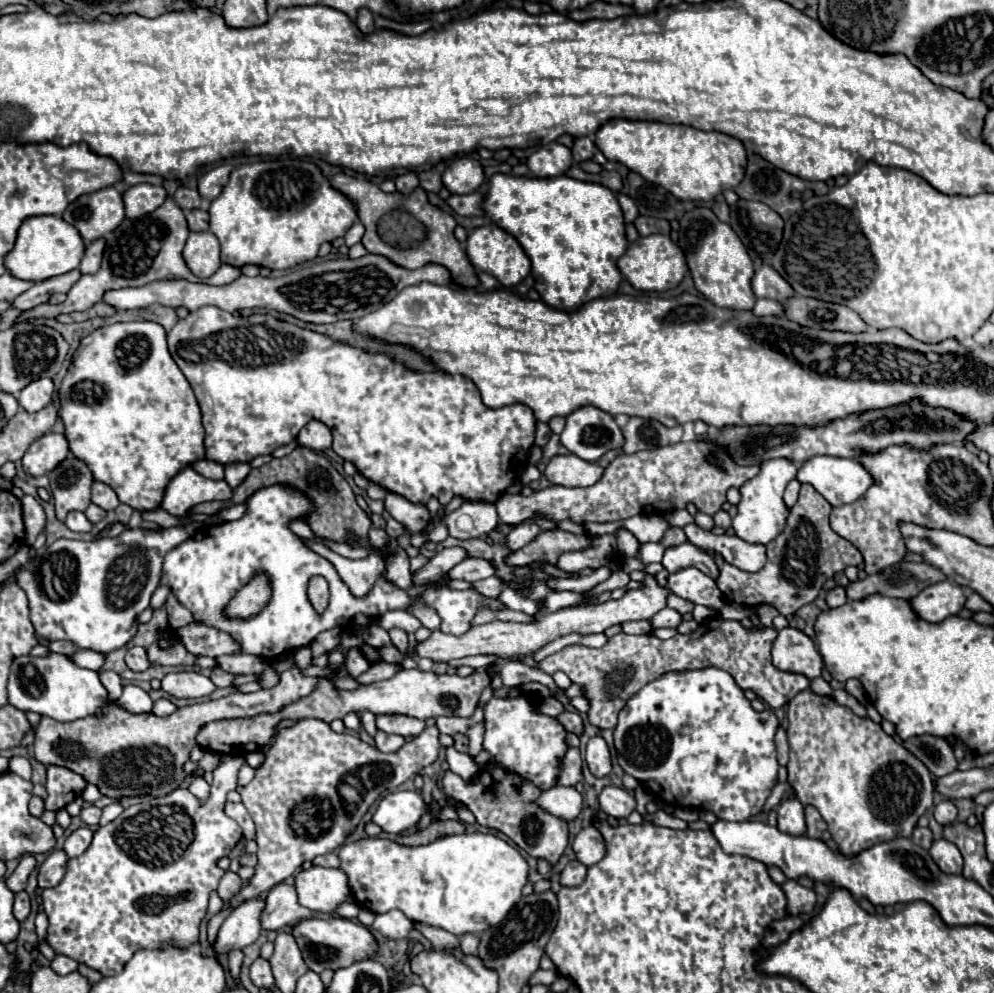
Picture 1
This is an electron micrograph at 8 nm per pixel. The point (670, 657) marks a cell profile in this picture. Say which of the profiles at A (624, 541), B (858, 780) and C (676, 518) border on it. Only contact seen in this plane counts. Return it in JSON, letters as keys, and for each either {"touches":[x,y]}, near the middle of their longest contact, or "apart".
{"A":"apart","B":{"touches":[795,696]},"C":"apart"}

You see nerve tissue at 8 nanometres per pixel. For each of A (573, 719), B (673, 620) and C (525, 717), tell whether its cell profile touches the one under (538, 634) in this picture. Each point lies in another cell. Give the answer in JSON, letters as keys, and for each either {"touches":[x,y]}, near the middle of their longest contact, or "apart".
{"A":"apart","B":{"touches":[656,613]},"C":"apart"}

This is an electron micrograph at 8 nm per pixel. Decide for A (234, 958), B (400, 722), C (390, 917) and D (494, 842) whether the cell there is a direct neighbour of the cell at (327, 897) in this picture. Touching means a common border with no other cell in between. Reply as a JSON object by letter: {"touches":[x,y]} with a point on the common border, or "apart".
{"A":"apart","B":"apart","C":"apart","D":{"touches":[349,884]}}

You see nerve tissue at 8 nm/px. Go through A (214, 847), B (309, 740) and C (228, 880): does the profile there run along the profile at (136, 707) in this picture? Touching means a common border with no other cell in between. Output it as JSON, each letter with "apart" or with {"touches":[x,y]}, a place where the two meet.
{"A":"apart","B":"apart","C":"apart"}

